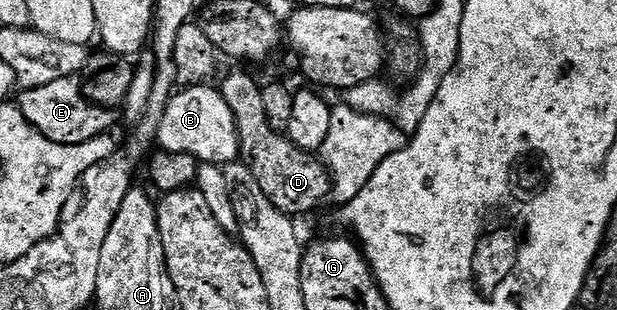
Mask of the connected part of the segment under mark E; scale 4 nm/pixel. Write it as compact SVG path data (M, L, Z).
M76 76L59 78L56 82L49 82L36 89L26 89L21 91L19 96L18 103L26 122L30 122L30 126L50 138L50 142L81 144L93 140L95 136L111 133L116 124L117 113L111 108L90 103L84 97L80 80Z

